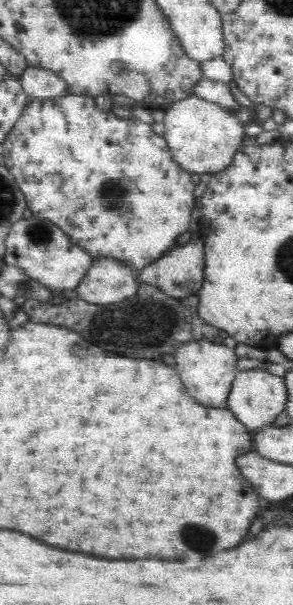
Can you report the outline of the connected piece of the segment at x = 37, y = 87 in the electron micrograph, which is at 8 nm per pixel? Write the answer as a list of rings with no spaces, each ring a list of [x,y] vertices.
[[[28,67],[19,80],[29,100],[47,101],[72,95],[67,82],[46,69]]]

